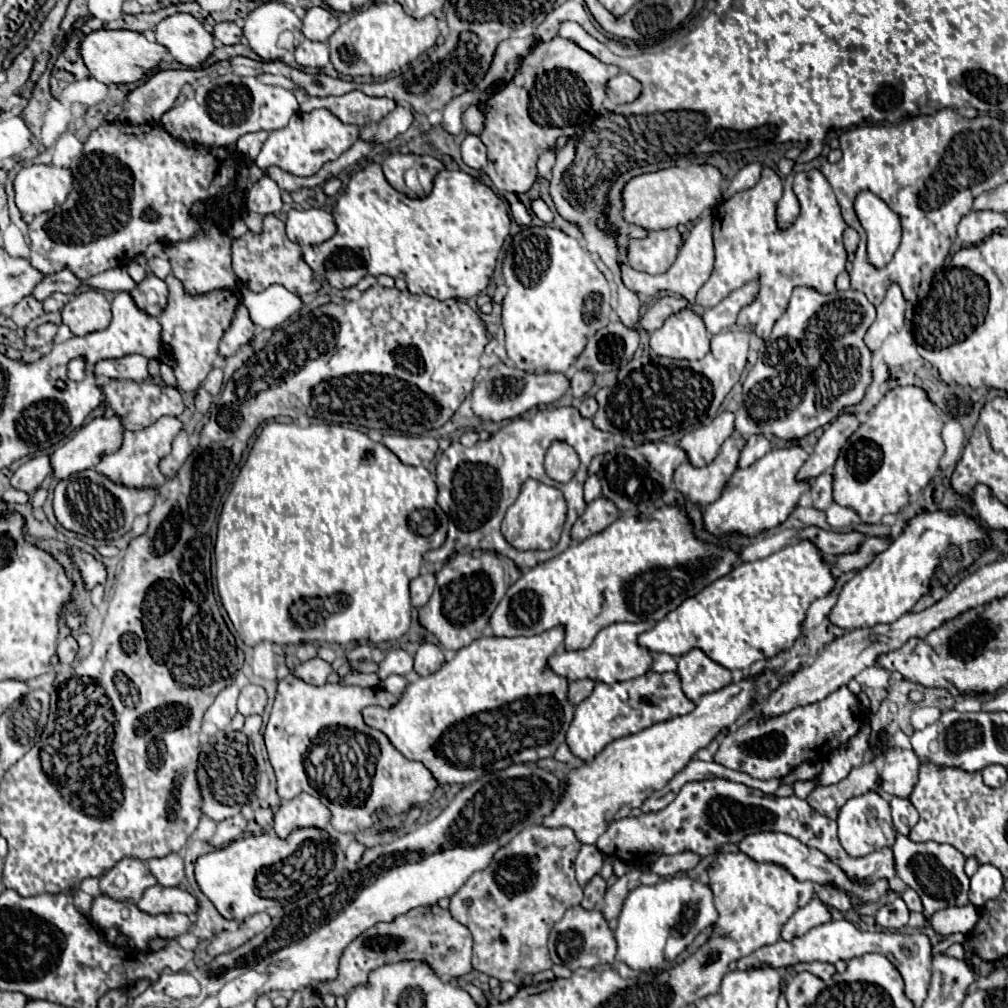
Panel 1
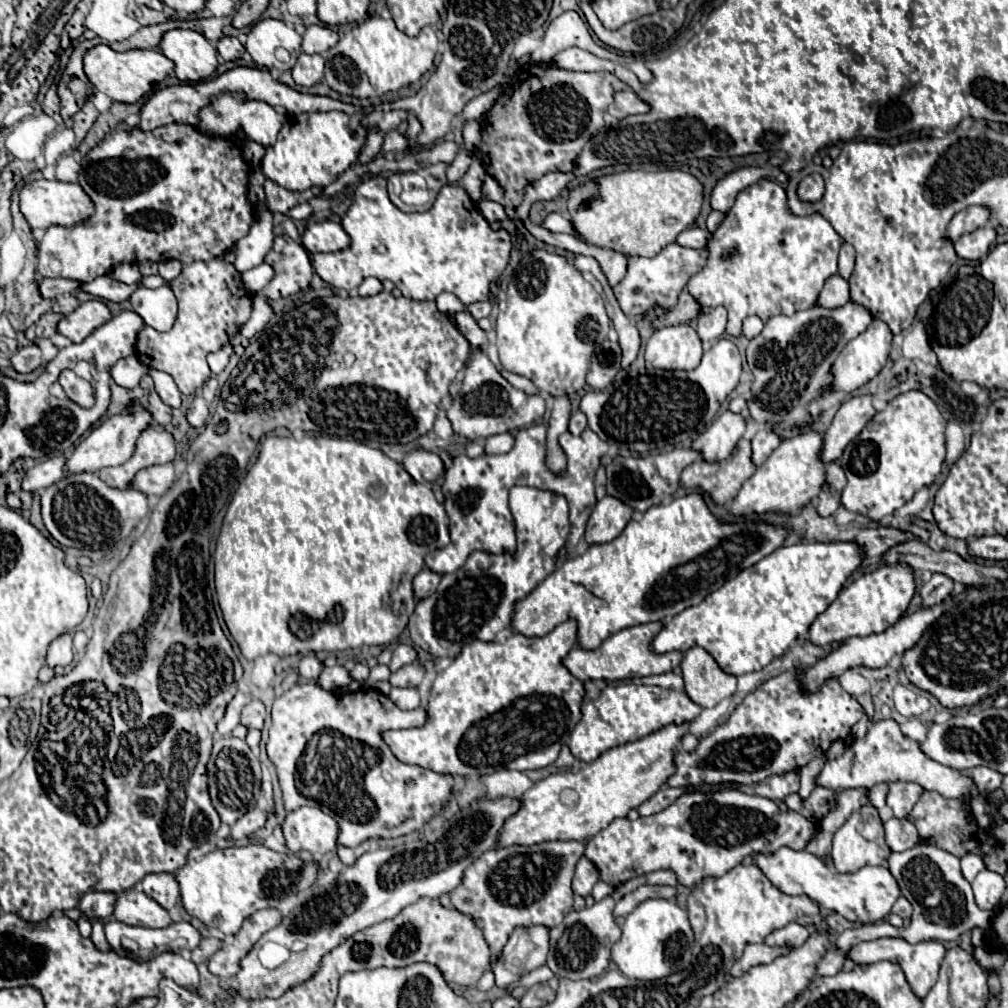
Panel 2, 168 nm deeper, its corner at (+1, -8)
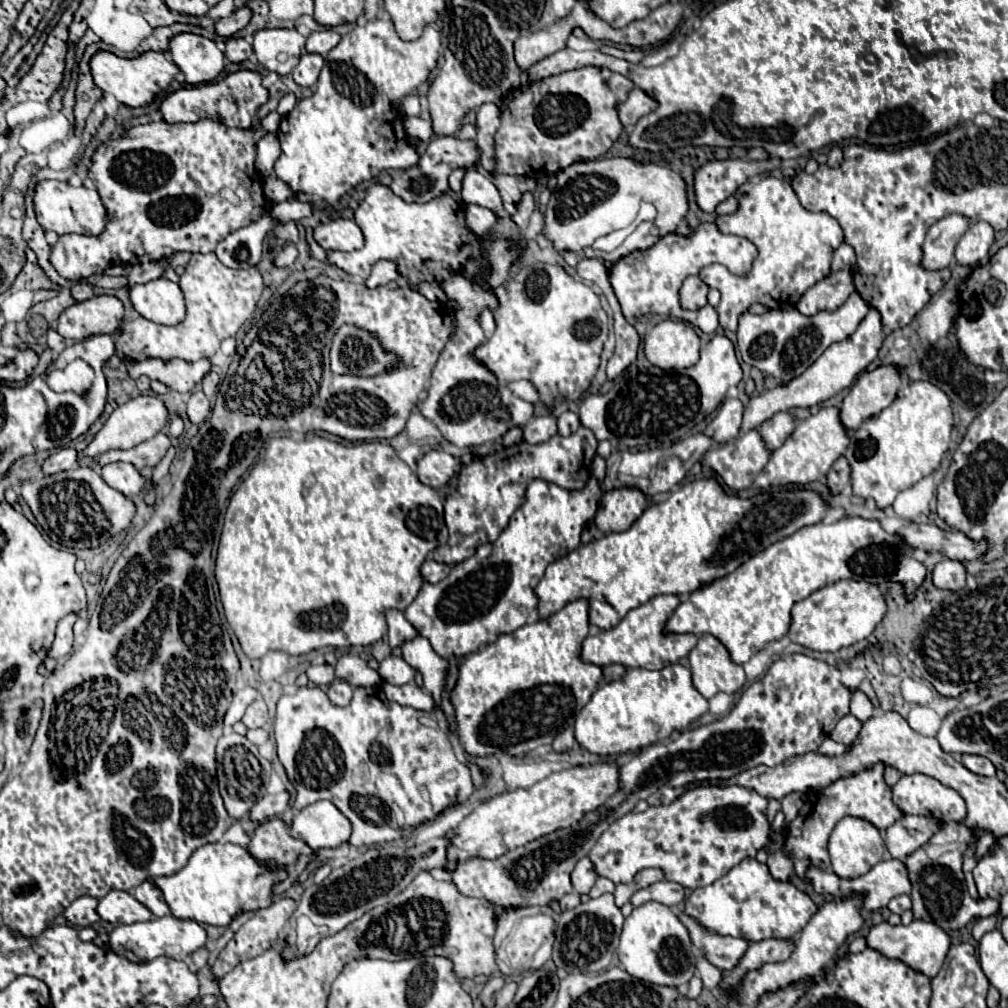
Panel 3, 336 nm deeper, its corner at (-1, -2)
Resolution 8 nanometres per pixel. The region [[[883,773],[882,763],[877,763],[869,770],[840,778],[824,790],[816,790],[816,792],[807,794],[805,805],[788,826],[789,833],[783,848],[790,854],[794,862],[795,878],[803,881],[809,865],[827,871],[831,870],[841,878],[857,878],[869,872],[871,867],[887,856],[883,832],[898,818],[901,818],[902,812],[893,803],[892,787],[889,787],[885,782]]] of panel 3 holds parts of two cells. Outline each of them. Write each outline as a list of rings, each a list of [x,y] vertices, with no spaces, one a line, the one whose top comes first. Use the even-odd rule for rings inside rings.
[[[877,763],[869,770],[863,770],[853,776],[846,776],[833,782],[824,790],[816,790],[807,794],[805,805],[799,810],[799,815],[790,822],[788,836],[784,844],[794,862],[795,878],[803,881],[809,865],[830,871],[830,854],[828,851],[829,837],[837,823],[845,816],[856,816],[869,820],[871,824],[884,832],[888,826],[901,818],[902,812],[892,800],[892,787],[883,778],[883,765]]]
[[[845,816],[837,823],[829,837],[828,851],[831,871],[847,879],[857,878],[869,872],[871,867],[887,856],[883,831],[869,820],[856,816]]]

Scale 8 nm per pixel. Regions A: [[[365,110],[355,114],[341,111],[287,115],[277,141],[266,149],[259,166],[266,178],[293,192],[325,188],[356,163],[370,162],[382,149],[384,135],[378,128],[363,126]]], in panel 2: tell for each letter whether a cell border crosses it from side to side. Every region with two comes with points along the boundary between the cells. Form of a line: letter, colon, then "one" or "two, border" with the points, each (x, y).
A: two, border (368, 129), (365, 143), (357, 156), (356, 162)

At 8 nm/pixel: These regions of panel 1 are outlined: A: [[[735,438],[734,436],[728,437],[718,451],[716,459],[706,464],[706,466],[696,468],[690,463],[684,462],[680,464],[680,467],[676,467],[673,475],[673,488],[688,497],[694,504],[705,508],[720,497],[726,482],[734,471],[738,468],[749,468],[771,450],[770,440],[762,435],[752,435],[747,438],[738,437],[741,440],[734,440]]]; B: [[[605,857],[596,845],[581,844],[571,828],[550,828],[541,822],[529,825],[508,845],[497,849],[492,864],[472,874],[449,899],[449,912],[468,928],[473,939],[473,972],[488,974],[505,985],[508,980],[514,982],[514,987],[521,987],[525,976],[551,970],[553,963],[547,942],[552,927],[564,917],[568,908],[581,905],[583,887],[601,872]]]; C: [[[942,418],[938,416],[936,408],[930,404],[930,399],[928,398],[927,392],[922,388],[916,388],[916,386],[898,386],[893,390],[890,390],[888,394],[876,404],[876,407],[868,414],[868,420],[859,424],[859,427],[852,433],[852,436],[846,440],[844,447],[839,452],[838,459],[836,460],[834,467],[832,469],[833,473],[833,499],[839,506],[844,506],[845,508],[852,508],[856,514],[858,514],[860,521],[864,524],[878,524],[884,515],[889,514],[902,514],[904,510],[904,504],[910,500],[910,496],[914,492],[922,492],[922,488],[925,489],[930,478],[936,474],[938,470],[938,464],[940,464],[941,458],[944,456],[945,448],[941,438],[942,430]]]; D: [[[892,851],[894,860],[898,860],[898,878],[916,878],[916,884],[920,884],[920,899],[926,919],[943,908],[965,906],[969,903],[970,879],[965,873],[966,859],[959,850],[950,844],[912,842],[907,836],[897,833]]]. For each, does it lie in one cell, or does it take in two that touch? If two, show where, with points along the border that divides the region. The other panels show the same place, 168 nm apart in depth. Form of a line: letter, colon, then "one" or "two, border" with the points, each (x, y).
A: two, border (745, 438), (743, 448), (739, 452), (737, 460), (738, 467)
B: two, border (583, 845), (574, 858), (575, 879), (582, 887)
C: one
D: one

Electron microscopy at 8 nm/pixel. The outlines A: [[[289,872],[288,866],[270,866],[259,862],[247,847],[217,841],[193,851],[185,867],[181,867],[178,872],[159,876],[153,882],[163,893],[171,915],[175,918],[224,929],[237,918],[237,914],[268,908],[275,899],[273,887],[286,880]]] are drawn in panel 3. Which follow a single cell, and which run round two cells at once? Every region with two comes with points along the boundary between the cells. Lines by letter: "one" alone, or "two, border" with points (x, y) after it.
A: one

